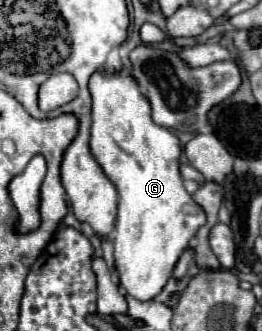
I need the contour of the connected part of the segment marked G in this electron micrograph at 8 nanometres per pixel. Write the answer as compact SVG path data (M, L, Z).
M128 69L114 77L98 71L90 79L90 93L90 150L118 191L114 259L120 285L126 295L150 301L162 293L182 251L206 223L206 213L184 189L178 137L152 121L150 103L138 91Z

